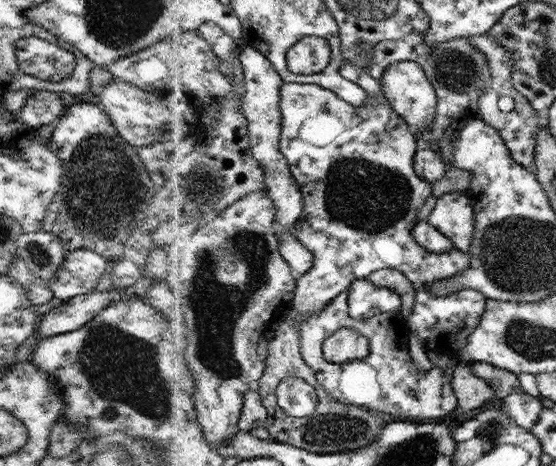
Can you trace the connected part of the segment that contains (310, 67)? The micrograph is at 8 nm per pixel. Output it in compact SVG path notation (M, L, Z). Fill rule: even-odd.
M310 35L288 52L288 65L296 74L320 75L330 67L332 54L333 51L327 39Z

